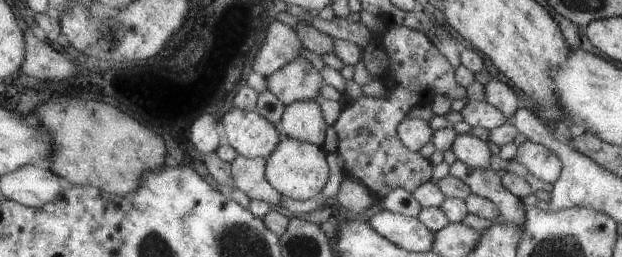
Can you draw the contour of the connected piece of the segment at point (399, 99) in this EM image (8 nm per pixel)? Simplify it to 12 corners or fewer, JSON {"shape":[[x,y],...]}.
{"shape":[[426,34],[380,38],[386,93],[332,124],[347,176],[378,200],[431,180],[396,124],[431,96],[466,99]]}

